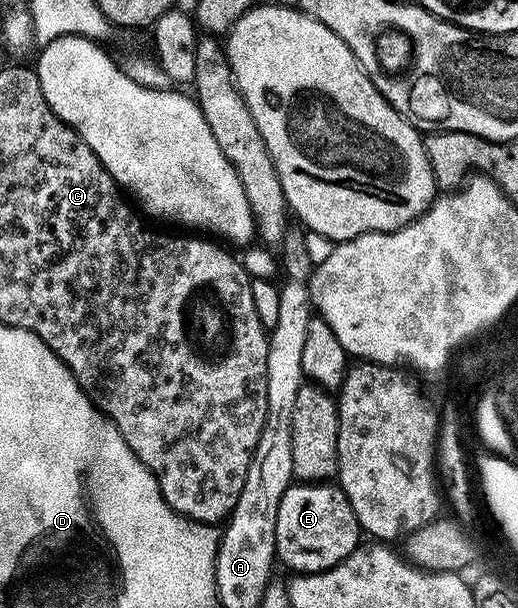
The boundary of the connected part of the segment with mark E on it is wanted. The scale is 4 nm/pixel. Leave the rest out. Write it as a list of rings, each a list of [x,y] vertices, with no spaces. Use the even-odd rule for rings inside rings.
[[[294,482],[284,492],[276,517],[277,561],[296,574],[312,574],[341,563],[361,543],[362,529],[349,499],[330,482]]]

